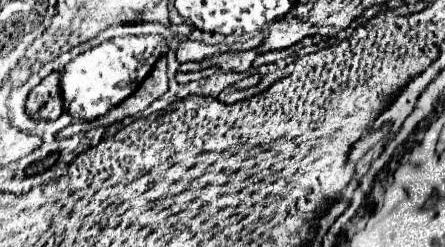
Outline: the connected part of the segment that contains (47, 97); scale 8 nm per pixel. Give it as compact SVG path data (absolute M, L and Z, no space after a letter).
M50 74L44 78L26 98L26 114L34 120L58 120L62 114L60 106L60 78Z

